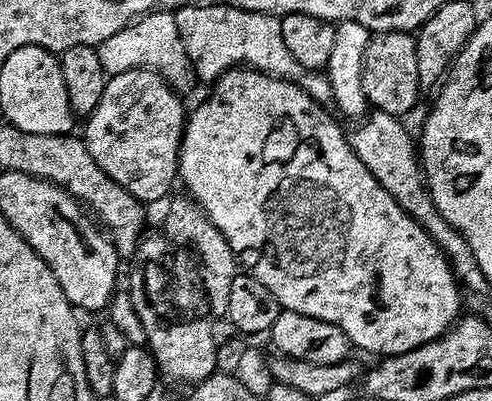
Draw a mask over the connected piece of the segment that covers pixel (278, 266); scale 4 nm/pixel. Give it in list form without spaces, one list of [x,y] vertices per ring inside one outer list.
[[[245,66],[226,69],[223,76],[213,81],[211,88],[214,89],[207,94],[206,101],[196,105],[187,115],[186,128],[182,131],[182,145],[178,151],[177,179],[187,188],[183,189],[190,199],[202,207],[216,230],[224,234],[235,261],[241,267],[242,264],[246,267],[243,269],[248,270],[248,275],[256,278],[256,282],[268,286],[268,290],[272,290],[285,311],[308,314],[312,318],[338,325],[355,349],[363,348],[366,352],[375,352],[375,357],[378,358],[404,354],[408,350],[424,346],[429,340],[443,336],[451,324],[459,319],[458,307],[462,304],[463,296],[458,281],[454,279],[449,260],[443,256],[441,248],[435,244],[433,238],[410,215],[400,210],[392,194],[388,194],[388,190],[384,190],[384,186],[380,186],[376,178],[372,178],[372,170],[368,170],[368,166],[364,166],[364,162],[356,158],[350,148],[347,133],[342,133],[341,126],[334,124],[333,118],[322,109],[325,107],[291,80],[283,80],[281,76],[269,76],[267,72],[257,72],[255,68]]]

